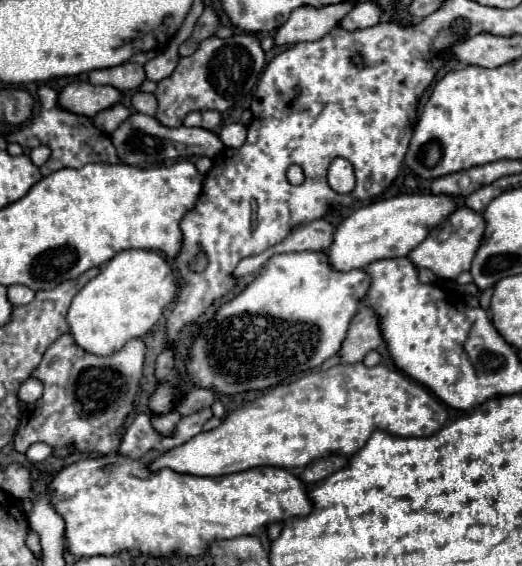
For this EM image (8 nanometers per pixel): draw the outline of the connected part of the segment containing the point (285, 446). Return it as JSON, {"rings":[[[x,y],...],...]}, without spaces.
{"rings":[[[363,362],[349,366],[333,366],[325,372],[311,372],[295,380],[293,384],[281,384],[259,396],[257,400],[243,404],[233,410],[217,430],[201,432],[189,442],[169,450],[165,456],[153,462],[155,468],[171,468],[183,474],[195,476],[223,476],[241,470],[249,470],[255,466],[279,466],[279,468],[305,468],[309,462],[317,458],[325,458],[329,454],[353,454],[369,440],[375,430],[389,432],[401,438],[427,438],[439,432],[445,426],[447,410],[441,400],[421,386],[419,382],[407,378],[397,368],[377,364],[373,368]]]}

